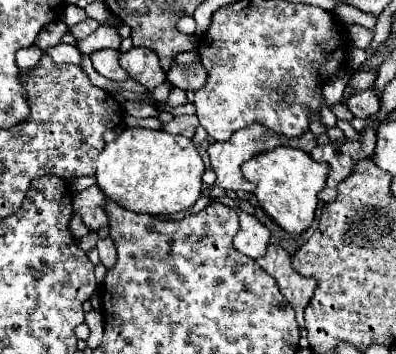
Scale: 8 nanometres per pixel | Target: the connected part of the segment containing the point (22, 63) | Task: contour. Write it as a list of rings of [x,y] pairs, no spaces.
[[[31,46],[31,48],[27,48],[27,50],[19,50],[19,52],[17,52],[17,66],[19,66],[19,70],[21,70],[23,74],[27,74],[31,68],[37,66],[41,54],[43,54],[43,50],[37,48],[37,46]]]

